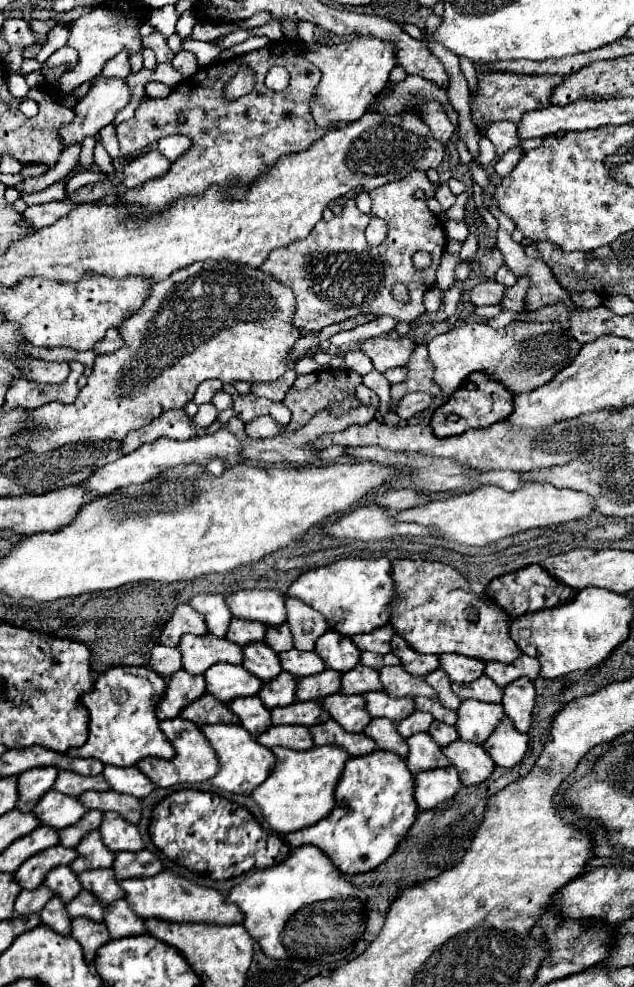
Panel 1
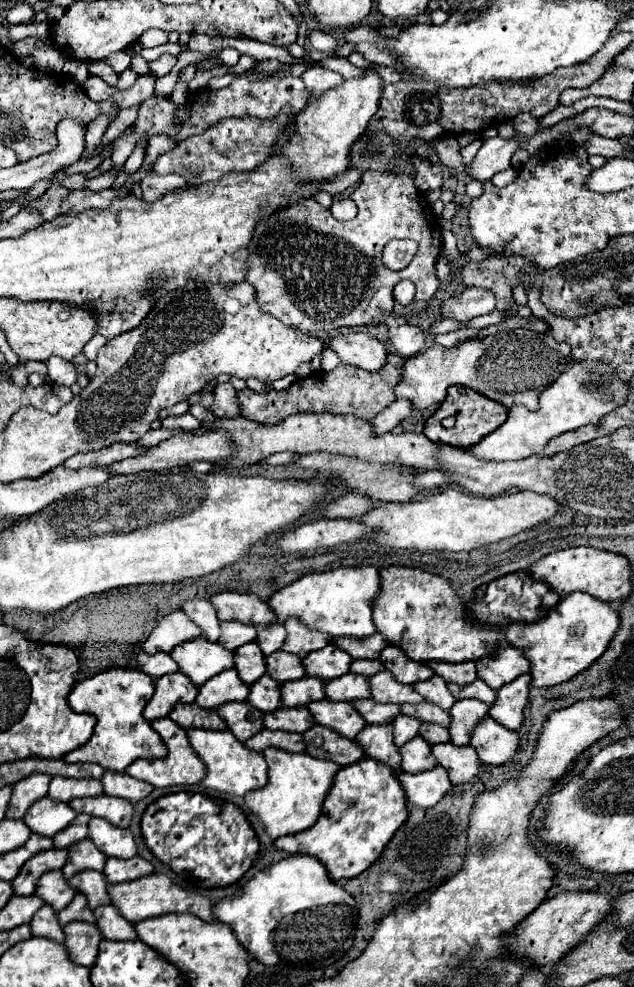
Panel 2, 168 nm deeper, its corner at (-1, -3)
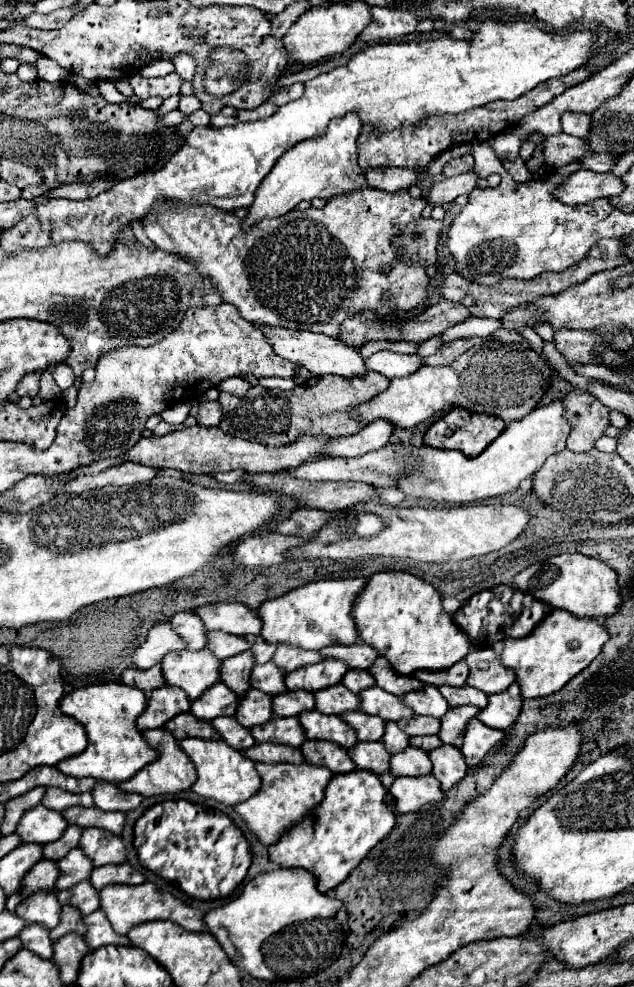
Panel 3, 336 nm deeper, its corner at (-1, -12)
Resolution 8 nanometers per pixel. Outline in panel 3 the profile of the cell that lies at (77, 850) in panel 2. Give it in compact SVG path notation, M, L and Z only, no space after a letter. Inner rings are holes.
M76 848L68 852L68 856L58 860L58 868L60 876L56 880L56 890L68 890L78 882L88 880L90 872L94 870L94 864L92 860L88 860L88 856L84 856L84 852L80 852L80 848Z

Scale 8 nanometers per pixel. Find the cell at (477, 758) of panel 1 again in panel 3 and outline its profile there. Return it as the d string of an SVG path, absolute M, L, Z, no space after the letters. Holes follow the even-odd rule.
M442 744L440 748L430 752L430 760L432 760L432 774L438 778L444 792L466 776L468 766L458 748Z

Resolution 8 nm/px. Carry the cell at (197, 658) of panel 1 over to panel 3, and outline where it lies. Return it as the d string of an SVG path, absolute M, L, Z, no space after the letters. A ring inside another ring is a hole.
M180 650L162 658L166 684L178 686L190 700L196 700L206 688L220 682L220 660L210 650Z

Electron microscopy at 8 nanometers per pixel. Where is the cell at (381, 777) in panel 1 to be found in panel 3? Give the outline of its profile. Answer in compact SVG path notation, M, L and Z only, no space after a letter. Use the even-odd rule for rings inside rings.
M352 770L348 774L336 774L330 780L330 784L326 786L326 796L320 802L320 806L316 806L312 810L312 814L300 824L286 830L280 836L280 840L268 848L270 860L282 868L304 868L304 870L312 872L316 878L316 888L320 892L328 892L328 890L336 888L340 882L344 882L344 878L360 864L360 860L366 856L366 852L372 850L378 844L378 840L382 840L392 830L394 824L396 824L394 798L382 786L382 782L378 780L376 774L372 774L368 770Z

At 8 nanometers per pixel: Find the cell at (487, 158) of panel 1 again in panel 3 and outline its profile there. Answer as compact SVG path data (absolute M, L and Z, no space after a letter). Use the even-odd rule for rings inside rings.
M464 154L460 158L452 158L450 162L446 162L446 166L442 168L442 174L446 178L450 178L450 176L458 176L458 174L470 172L472 168L474 168L474 158L470 154Z

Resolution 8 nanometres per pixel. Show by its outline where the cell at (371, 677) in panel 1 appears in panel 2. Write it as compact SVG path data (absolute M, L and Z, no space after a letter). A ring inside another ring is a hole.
M346 673L342 677L330 679L324 687L326 697L332 701L356 701L370 697L370 683L368 677Z

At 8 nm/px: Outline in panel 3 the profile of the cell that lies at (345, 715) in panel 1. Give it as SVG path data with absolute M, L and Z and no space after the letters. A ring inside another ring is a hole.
M318 710L302 712L298 716L308 740L332 740L342 748L352 748L356 744L356 732L340 716L326 716Z

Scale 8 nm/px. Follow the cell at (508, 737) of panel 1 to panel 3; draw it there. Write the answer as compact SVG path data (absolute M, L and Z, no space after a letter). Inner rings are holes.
M472 718L466 724L466 732L464 732L464 744L462 744L462 754L468 766L478 766L484 756L498 744L504 740L504 732L496 730L496 728L488 728L486 724L482 724L478 718Z

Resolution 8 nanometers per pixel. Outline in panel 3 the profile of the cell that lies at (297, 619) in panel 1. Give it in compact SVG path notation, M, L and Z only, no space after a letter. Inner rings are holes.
M278 644L276 652L274 652L274 658L272 658L272 662L278 668L282 668L284 672L292 672L292 670L298 670L302 666L316 664L320 660L322 660L320 652L316 652L316 650L302 650L302 648L288 646L288 644Z

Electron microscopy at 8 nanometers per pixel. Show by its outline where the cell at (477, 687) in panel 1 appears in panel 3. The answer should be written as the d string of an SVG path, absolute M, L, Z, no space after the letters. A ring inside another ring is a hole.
M440 686L438 688L440 694L448 700L450 706L464 706L464 704L472 704L472 706L478 706L478 708L484 708L488 704L488 696L476 688L470 688L470 686L460 686L460 688L454 688L454 686Z

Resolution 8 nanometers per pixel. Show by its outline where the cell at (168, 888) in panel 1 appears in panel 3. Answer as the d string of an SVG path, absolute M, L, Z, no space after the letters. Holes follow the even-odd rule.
M144 882L144 884L138 884L138 886L112 884L108 888L102 888L98 892L98 896L100 896L100 910L104 910L104 914L110 920L114 932L118 932L118 934L126 934L132 926L138 926L142 922L168 920L164 916L172 916L172 922L180 924L186 930L194 930L194 932L204 930L204 920L202 920L204 914L198 908L192 908L192 906L180 902L170 892L154 890L154 884L152 882Z

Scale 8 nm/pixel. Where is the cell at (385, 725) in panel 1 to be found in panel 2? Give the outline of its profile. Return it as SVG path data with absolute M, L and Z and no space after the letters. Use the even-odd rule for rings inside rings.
M366 725L358 735L356 743L362 745L364 753L376 761L386 763L394 771L400 769L400 751L394 745L392 725Z

